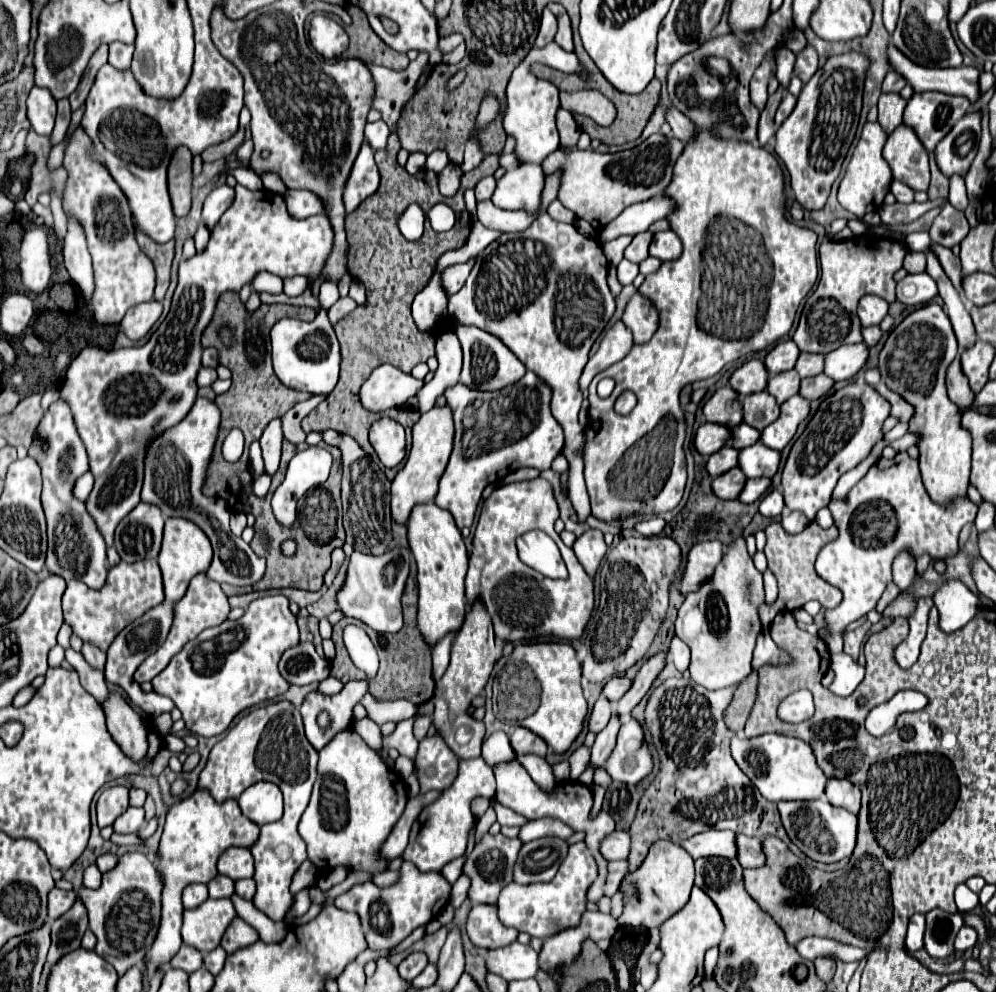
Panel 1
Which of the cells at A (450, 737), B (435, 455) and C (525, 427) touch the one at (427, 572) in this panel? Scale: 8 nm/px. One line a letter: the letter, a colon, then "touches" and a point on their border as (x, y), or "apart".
A: touches (464, 621)
B: touches (414, 508)
C: touches (449, 512)

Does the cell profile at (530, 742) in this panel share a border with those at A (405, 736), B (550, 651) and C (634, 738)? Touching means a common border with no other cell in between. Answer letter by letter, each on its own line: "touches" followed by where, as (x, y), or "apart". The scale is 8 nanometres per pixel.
A: apart
B: touches (533, 733)
C: apart

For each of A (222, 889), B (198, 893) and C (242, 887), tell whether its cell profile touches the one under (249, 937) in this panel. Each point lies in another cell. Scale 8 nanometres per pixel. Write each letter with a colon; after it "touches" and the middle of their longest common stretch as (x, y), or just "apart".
A: apart
B: apart
C: apart

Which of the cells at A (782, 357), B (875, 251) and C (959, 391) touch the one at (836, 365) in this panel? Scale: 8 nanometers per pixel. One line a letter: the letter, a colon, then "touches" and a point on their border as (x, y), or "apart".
A: apart
B: touches (842, 345)
C: apart

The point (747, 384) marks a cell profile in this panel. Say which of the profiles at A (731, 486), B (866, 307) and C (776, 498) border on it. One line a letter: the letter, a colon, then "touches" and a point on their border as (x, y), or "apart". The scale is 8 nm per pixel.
A: apart
B: apart
C: apart

